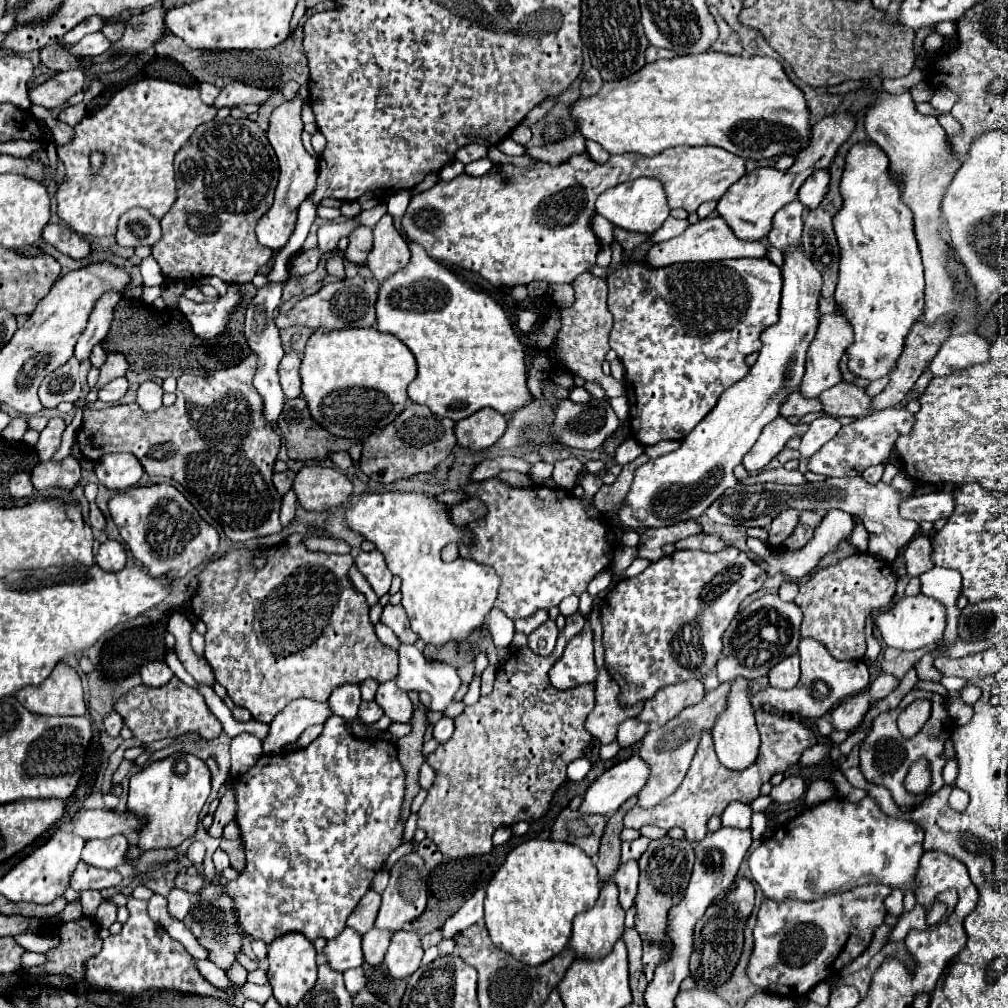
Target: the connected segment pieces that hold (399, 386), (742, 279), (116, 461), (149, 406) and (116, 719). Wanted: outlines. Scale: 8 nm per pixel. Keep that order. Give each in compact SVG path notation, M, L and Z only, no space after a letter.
M318 329L306 343L306 351L300 365L302 395L308 401L312 417L330 433L338 437L350 437L366 441L370 435L378 433L390 425L400 411L406 407L406 387L416 377L416 361L412 351L394 335L372 329Z
M768 257L760 259L728 259L728 261L710 261L710 263L678 263L672 267L662 269L650 269L644 267L644 263L632 263L628 267L622 267L614 271L608 279L608 309L614 315L614 327L610 333L610 347L618 353L620 361L626 369L626 395L630 401L630 429L632 437L644 447L656 445L660 441L678 441L680 435L688 435L716 405L718 397L734 383L738 383L746 373L748 365L744 363L744 357L760 351L760 333L774 325L780 319L780 291L782 291L782 273L780 267L776 267Z
M110 453L94 465L94 473L106 489L126 491L140 481L144 469L140 461L136 461L136 457L130 453Z
M144 381L140 387L138 387L138 393L136 393L136 403L140 405L142 411L156 411L158 407L162 407L162 387L152 383L152 381Z
M112 713L112 715L108 715L104 719L104 727L106 727L106 733L110 737L118 737L120 735L120 729L124 727L124 721L122 721L122 717L118 713Z

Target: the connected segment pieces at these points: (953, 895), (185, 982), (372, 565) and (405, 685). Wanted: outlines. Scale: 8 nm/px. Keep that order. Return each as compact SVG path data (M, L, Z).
M951 889L951 890L947 890L945 892L940 893L935 901L939 901L944 903L947 906L947 912L946 915L948 915L948 917L952 914L957 902L958 902L958 894L956 892L956 890Z
M128 897L128 911L130 917L122 925L122 931L118 935L110 935L104 939L102 951L88 959L84 963L86 971L86 983L90 989L98 991L108 991L108 993L120 993L128 999L140 997L144 991L158 991L158 989L168 989L168 991L196 991L196 995L214 995L216 999L236 999L236 1001L246 1001L252 999L260 1005L266 1003L266 999L272 993L272 987L266 985L254 985L254 983L242 983L238 987L226 987L218 989L214 987L208 979L204 979L196 967L196 959L184 949L182 943L172 939L166 931L160 931L160 923L150 919L148 915L148 901L140 901L134 897Z
M376 549L370 553L360 551L356 557L356 567L368 579L368 583L372 585L372 589L376 591L378 597L388 593L392 573L388 571L388 565L384 563L384 555L380 555L380 551L376 551Z
M400 645L400 671L398 687L404 691L426 691L432 697L430 709L444 711L456 691L460 689L460 677L454 667L446 663L430 663L414 645Z

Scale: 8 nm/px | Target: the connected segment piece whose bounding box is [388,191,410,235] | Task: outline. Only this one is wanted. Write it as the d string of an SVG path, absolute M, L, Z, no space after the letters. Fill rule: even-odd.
M398 191L388 199L388 213L394 217L394 227L404 235L402 229L402 215L410 203L410 191Z

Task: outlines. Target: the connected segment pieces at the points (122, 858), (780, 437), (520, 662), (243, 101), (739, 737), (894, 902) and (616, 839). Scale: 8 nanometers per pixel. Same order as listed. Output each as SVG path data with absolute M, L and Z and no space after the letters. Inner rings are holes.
M114 835L108 839L90 839L82 849L82 861L98 869L116 869L126 863L130 843L124 835Z
M776 417L762 429L762 435L754 443L754 447L744 455L742 465L748 473L758 473L784 449L790 437L802 433L806 433L806 425L790 425L786 417Z
M580 613L566 617L566 627L558 635L556 647L548 657L540 657L528 647L512 653L496 673L494 691L488 697L480 697L476 705L466 707L462 715L454 719L454 735L446 743L440 743L438 749L426 757L426 763L436 769L438 777L428 789L428 797L420 807L418 827L428 833L428 839L432 839L444 855L452 859L486 855L494 847L492 835L498 827L510 827L520 821L532 823L544 817L550 809L554 793L568 779L568 763L584 757L590 749L592 735L584 729L584 721L594 709L594 685L558 691L548 679L550 667L562 657L566 643L582 631L584 623L586 621Z
M228 83L220 95L214 101L216 109L222 107L236 107L236 105L248 105L248 103L264 103L272 91L270 89L256 89L244 83Z
M736 679L736 683L732 685L730 697L728 697L728 709L718 717L714 729L712 729L712 737L714 737L714 747L716 747L716 755L720 759L720 763L728 769L734 771L742 771L746 769L750 763L756 761L758 755L758 747L760 747L760 735L756 729L756 719L754 719L754 711L748 699L748 687L746 687L746 679Z
M892 891L888 897L886 897L886 909L888 909L888 913L894 913L894 915L902 915L902 911L904 911L904 905L902 905L902 899L904 899L904 893L902 891Z
M637 797L628 799L628 803L624 803L624 807L620 807L620 811L616 811L610 819L608 819L608 825L606 825L606 831L602 835L602 843L600 843L600 859L596 863L598 867L598 873L600 873L600 883L606 883L612 879L614 871L616 871L620 865L621 856L621 839L620 833L624 828L622 825L622 819L626 814L626 811L630 811L634 805L637 804Z

